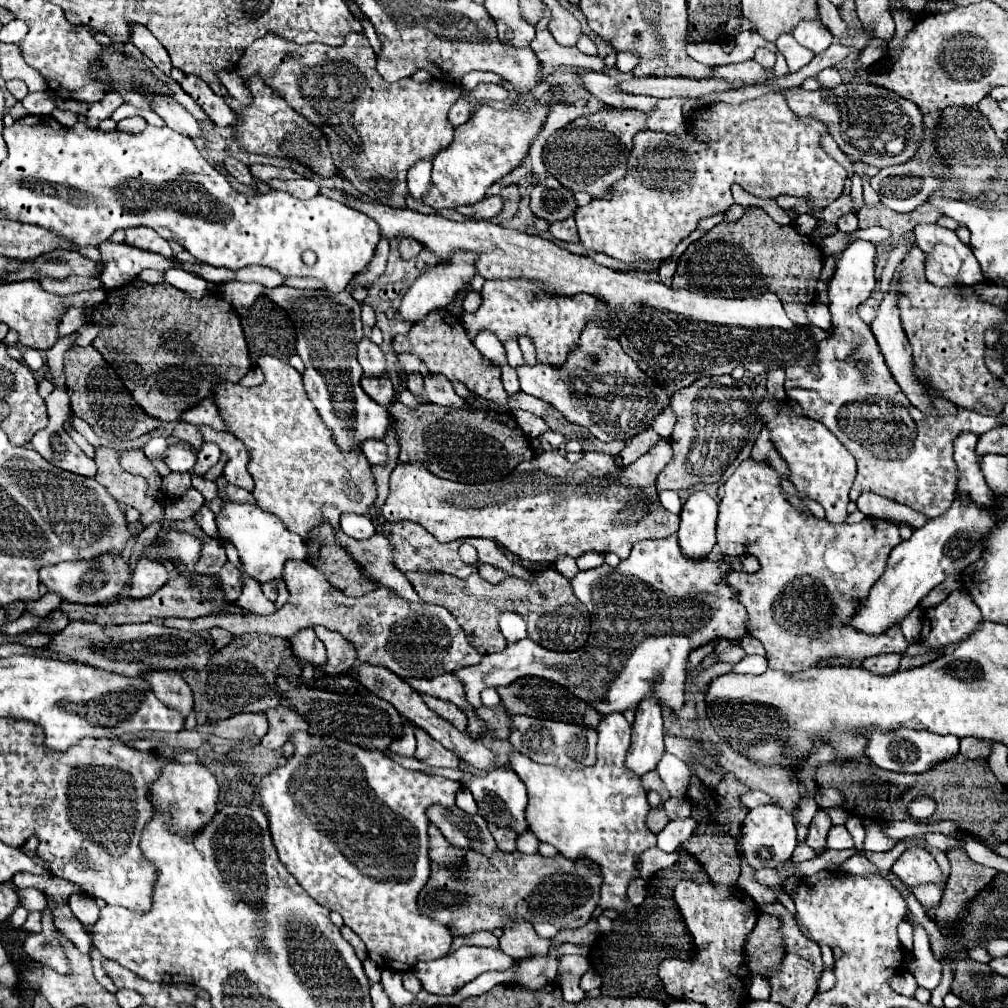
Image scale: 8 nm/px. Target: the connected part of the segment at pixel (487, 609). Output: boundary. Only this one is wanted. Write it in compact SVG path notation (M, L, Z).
M549 567L533 575L533 581L523 581L521 577L507 577L499 585L491 585L479 575L469 579L459 579L443 573L419 573L407 571L405 577L413 585L415 593L425 603L443 605L461 625L469 643L483 655L503 651L507 645L503 633L499 631L499 617L505 611L517 613L529 619L529 637L551 651L575 651L581 649L589 637L589 611L575 597L569 579L557 573L555 567Z

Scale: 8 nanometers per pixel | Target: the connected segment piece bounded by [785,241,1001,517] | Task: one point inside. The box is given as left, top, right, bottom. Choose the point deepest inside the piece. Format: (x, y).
(901, 454)

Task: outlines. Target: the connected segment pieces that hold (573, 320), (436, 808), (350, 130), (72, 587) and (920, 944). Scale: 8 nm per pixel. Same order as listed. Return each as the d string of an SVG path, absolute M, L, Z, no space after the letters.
M515 277L503 281L485 281L481 295L483 295L481 307L475 313L461 315L463 327L467 329L467 337L475 341L475 335L479 335L481 329L497 335L501 343L507 343L509 339L517 337L529 337L535 345L537 361L551 367L563 365L569 351L579 345L579 337L585 323L593 317L603 317L609 335L619 337L619 329L611 325L605 303L587 293L577 293L571 297L555 295L553 291L543 289L543 285L531 285L531 281L523 281L523 277Z
M431 805L427 809L427 817L433 825L441 829L441 833L447 837L451 845L477 849L487 855L493 853L495 841L481 815L465 813L457 805L453 805L451 809L445 809L441 805Z
M273 33L253 41L243 53L241 61L235 67L239 77L249 79L259 75L271 89L279 93L299 115L307 117L307 121L321 129L327 137L327 145L331 151L331 159L339 173L353 183L353 187L375 203L383 203L389 207L405 207L407 197L407 171L415 161L437 155L453 141L453 127L447 121L447 111L461 97L461 87L433 81L433 83L417 83L411 77L387 83L375 69L375 53L369 45L365 33L349 33L345 45L327 47L323 43L295 45L285 41Z
M107 553L97 557L95 561L65 561L57 565L47 565L39 571L41 583L47 585L49 591L57 591L69 603L83 605L105 605L121 593L129 579L129 563L121 555Z
M907 915L907 921L913 925L913 957L915 957L915 969L913 969L913 977L917 981L919 987L925 987L929 991L933 991L939 981L941 981L941 963L933 957L933 951L929 947L929 937L925 933L925 929L915 923L913 915Z

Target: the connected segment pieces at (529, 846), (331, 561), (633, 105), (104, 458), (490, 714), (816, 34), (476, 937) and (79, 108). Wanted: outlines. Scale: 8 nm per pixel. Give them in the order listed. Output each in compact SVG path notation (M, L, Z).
M527 831L527 833L523 833L523 835L519 835L517 837L517 851L525 854L534 854L538 852L539 847L539 839L531 833L531 831Z
M323 523L319 525L319 529L311 529L311 535L307 535L305 545L307 545L305 561L323 571L327 581L335 585L335 589L347 593L347 597L367 595L377 587L363 575L363 571L349 557L349 553L335 543L331 525Z
M581 71L581 83L599 101L603 101L607 105L613 105L613 107L619 107L619 109L639 109L639 111L651 113L655 109L655 103L657 103L655 97L623 93L617 87L617 81L611 79L609 75L605 75L605 73Z
M107 447L97 449L95 463L99 471L95 475L95 481L99 481L111 493L111 497L115 497L115 501L137 509L141 513L141 521L145 527L157 519L163 519L163 507L167 505L169 497L151 497L147 493L147 481L143 477L127 473L119 465L119 453L121 451Z
M499 703L497 709L487 709L487 707L479 707L475 709L477 715L489 723L489 731L487 733L495 733L497 739L507 739L511 733L511 715L503 709L503 705Z
M799 21L793 29L793 37L799 45L811 49L813 53L821 53L833 43L831 33L827 33L827 27L821 21Z
M477 931L477 933L471 933L471 935L465 935L465 937L455 937L453 939L453 945L449 949L449 953L453 953L455 949L463 947L463 945L479 945L479 947L499 947L499 941L493 933L489 931Z
M117 91L107 93L107 97L103 97L103 101L97 101L95 105L83 105L77 101L63 101L59 105L59 109L71 109L73 113L83 113L87 117L87 125L89 127L97 127L103 119L109 119L111 113L121 107L125 101Z

